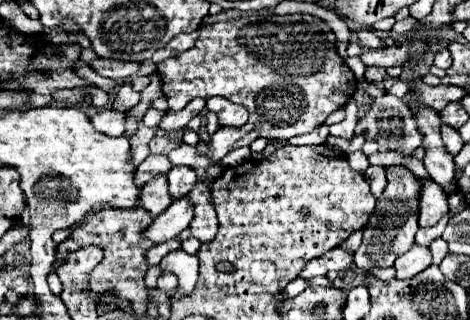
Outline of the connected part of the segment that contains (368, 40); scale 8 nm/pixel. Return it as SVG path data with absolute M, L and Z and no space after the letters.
M361 30L358 33L358 38L361 46L364 46L368 49L377 49L382 45L381 39L375 33L369 30Z

